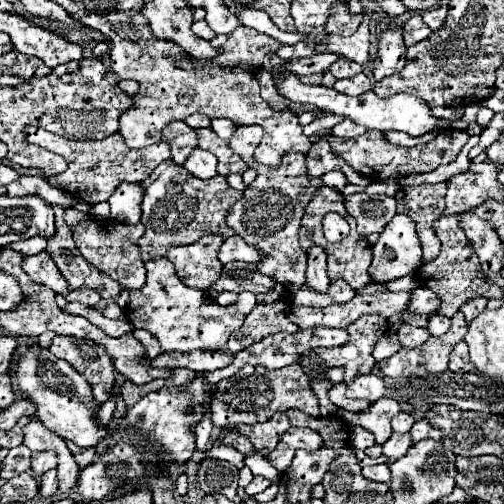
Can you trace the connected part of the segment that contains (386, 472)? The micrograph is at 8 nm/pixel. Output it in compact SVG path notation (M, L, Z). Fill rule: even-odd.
M370 465L362 469L362 475L370 481L380 481L380 483L390 483L390 469L388 465Z

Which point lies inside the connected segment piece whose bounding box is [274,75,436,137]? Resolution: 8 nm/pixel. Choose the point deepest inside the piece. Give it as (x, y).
(401, 112)

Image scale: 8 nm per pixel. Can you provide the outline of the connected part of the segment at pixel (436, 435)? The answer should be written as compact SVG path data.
M420 419L420 421L416 421L414 427L410 429L410 437L412 437L412 443L418 443L418 441L422 441L422 439L434 439L434 441L440 441L442 433L440 433L438 429L430 427L430 425L426 423L426 419Z

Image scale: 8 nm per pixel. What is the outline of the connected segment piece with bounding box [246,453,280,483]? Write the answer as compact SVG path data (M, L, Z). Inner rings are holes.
M252 455L252 457L246 457L246 465L252 469L254 475L262 475L266 479L270 479L272 483L278 483L280 481L280 473L270 465L270 461L262 455Z

